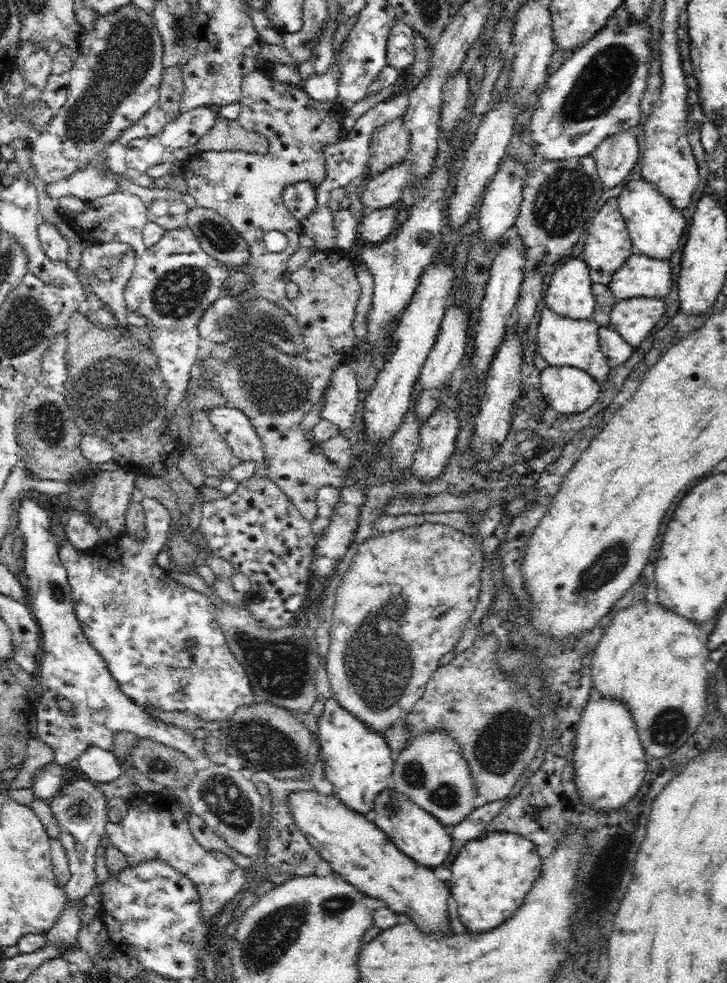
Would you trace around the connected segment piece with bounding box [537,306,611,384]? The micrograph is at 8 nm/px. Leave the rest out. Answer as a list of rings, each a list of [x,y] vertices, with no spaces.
[[[548,306],[542,310],[537,326],[537,351],[550,366],[574,366],[594,377],[605,381],[611,368],[605,354],[599,347],[599,325],[592,319],[573,319],[554,313]]]

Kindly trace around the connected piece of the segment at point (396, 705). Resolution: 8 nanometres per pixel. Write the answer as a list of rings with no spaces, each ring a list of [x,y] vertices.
[[[426,521],[420,525],[405,527],[402,530],[376,534],[356,547],[356,552],[335,589],[336,600],[329,628],[331,639],[327,654],[326,674],[328,681],[330,681],[331,693],[338,701],[339,706],[342,706],[342,709],[350,711],[354,717],[371,729],[377,730],[383,736],[386,736],[386,730],[407,720],[407,715],[416,705],[416,701],[422,698],[425,685],[436,672],[436,669],[440,667],[438,665],[440,658],[453,650],[462,637],[466,624],[470,621],[470,616],[476,608],[480,594],[480,572],[484,567],[484,560],[482,545],[476,537],[453,529],[449,525]]]

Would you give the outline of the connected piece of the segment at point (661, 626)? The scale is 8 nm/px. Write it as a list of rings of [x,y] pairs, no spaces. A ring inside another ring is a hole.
[[[646,600],[636,601],[630,606],[621,608],[613,616],[612,622],[603,630],[602,638],[599,640],[596,650],[594,650],[594,656],[592,657],[592,666],[590,666],[590,673],[592,673],[592,684],[596,694],[604,695],[604,697],[616,698],[619,701],[624,701],[627,704],[627,708],[633,715],[635,724],[637,725],[637,731],[639,732],[639,738],[642,742],[642,746],[646,751],[648,758],[662,758],[668,756],[671,752],[674,752],[677,748],[684,745],[684,742],[688,741],[688,736],[692,736],[698,728],[698,724],[702,722],[704,718],[704,710],[708,706],[708,678],[710,674],[706,672],[706,664],[710,660],[710,649],[707,647],[711,626],[700,625],[698,621],[692,621],[674,613],[670,609],[666,609],[666,606],[662,605],[660,601],[656,603],[650,603]]]

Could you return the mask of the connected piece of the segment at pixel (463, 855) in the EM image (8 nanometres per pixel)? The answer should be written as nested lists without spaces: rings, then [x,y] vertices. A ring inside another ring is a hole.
[[[488,831],[486,838],[482,838],[482,840],[466,842],[450,866],[452,880],[448,880],[450,890],[452,890],[451,894],[458,902],[458,912],[460,912],[462,924],[474,932],[486,932],[486,930],[492,930],[498,924],[502,924],[506,918],[510,918],[516,912],[516,908],[522,904],[524,896],[534,886],[536,878],[540,876],[542,859],[538,855],[536,846],[516,833]]]

